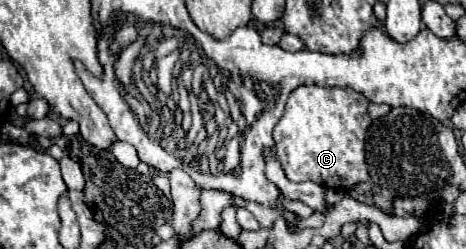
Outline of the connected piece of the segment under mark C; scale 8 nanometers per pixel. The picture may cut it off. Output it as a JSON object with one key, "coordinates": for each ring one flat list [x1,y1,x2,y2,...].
{"coordinates":[[299,86,289,94,285,114,275,126,273,138,277,148,277,158,285,170,285,176,293,182,315,182,335,190,351,190,355,184,369,180,369,170,365,162,365,132,371,126,367,112,367,98,353,88,317,88]]}

